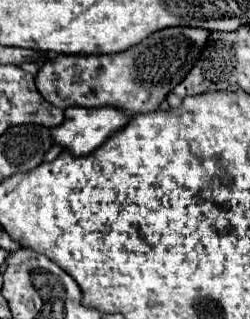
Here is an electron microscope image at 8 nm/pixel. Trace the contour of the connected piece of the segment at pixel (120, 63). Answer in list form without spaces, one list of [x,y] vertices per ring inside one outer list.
[[[173,27],[161,29],[143,39],[137,47],[115,55],[57,55],[41,67],[35,83],[45,101],[59,109],[67,109],[71,105],[113,105],[127,111],[127,115],[149,113],[159,109],[159,103],[165,99],[165,95],[173,91],[191,71],[193,63],[199,61],[201,51],[209,43],[209,35],[211,33],[207,29]]]

